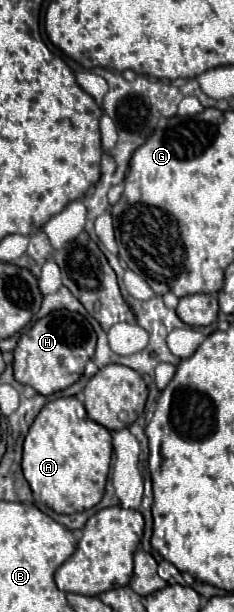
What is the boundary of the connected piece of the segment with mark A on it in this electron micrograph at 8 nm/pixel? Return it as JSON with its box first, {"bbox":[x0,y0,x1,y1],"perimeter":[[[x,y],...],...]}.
{"bbox":[22,396,112,514],"perimeter":[[[60,396],[44,404],[34,418],[22,454],[22,472],[34,498],[58,514],[74,514],[102,500],[112,460],[110,430],[90,420],[76,396]]]}

